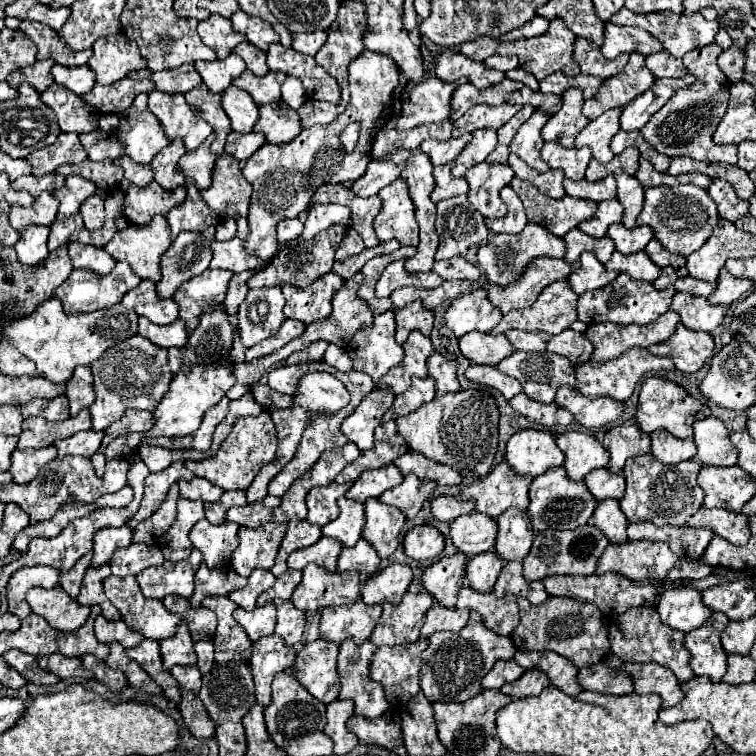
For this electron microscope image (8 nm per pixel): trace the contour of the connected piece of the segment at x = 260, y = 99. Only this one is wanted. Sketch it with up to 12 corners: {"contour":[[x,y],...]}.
{"contour":[[246,69],[234,85],[248,91],[256,105],[280,99],[286,73],[258,77]]}

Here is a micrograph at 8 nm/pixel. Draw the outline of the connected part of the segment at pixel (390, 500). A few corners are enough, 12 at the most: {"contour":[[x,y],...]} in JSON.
{"contour":[[414,473],[398,487],[384,491],[378,501],[398,507],[412,519],[436,489]]}

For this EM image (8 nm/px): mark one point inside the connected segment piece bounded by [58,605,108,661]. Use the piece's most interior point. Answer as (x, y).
(74, 644)

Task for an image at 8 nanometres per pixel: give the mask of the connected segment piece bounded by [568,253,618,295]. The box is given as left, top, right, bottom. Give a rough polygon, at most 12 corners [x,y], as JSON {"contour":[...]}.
{"contour":[[582,253],[568,283],[580,295],[614,281],[594,253]]}

